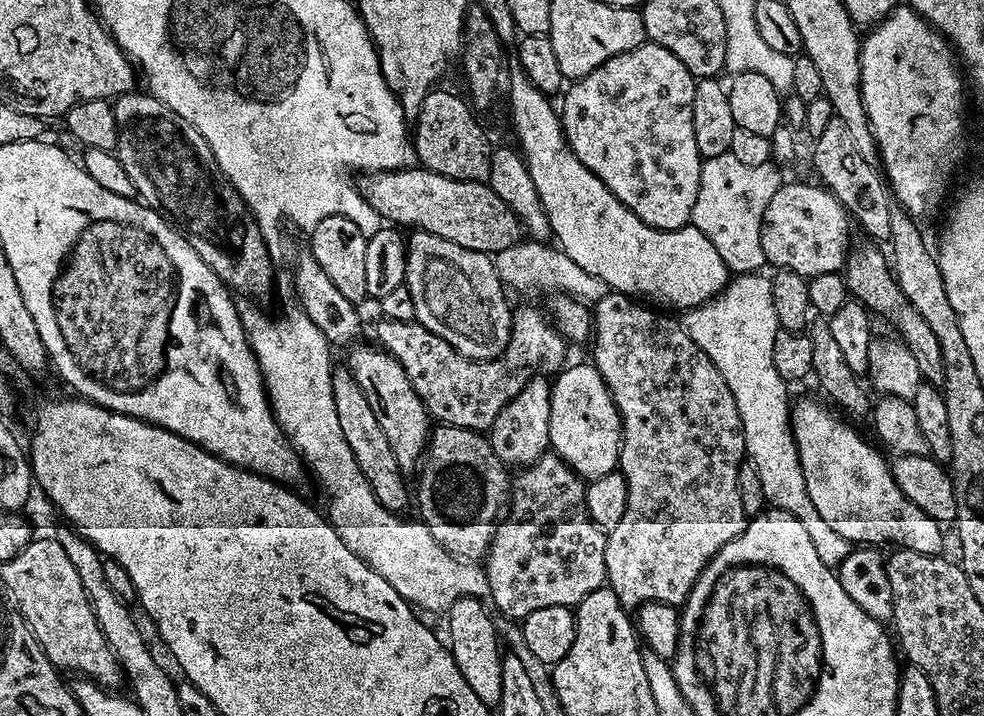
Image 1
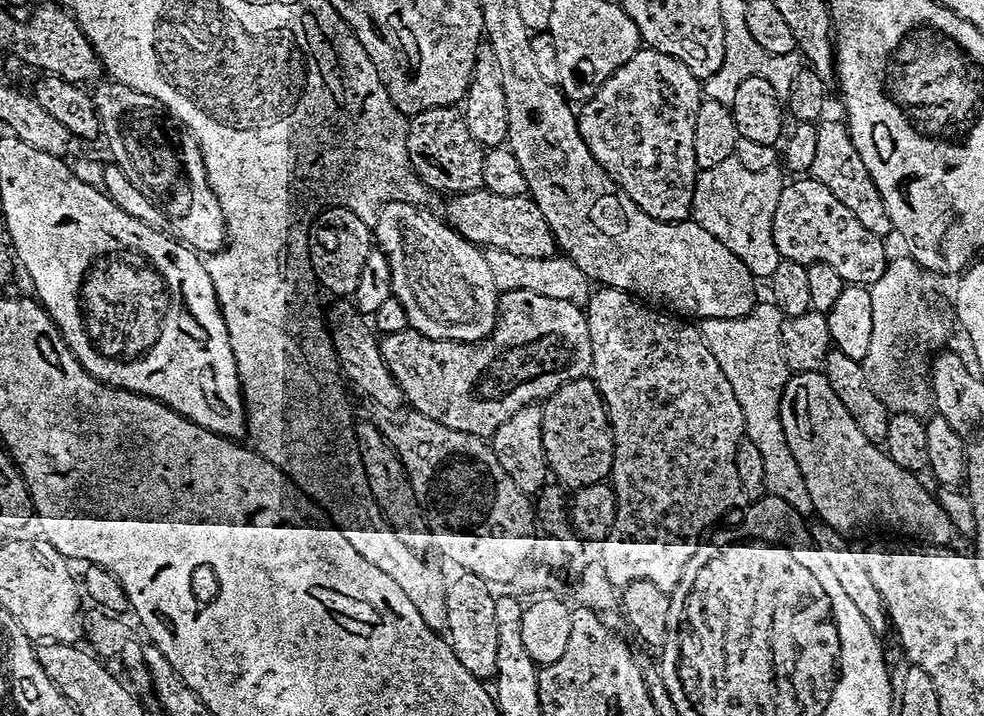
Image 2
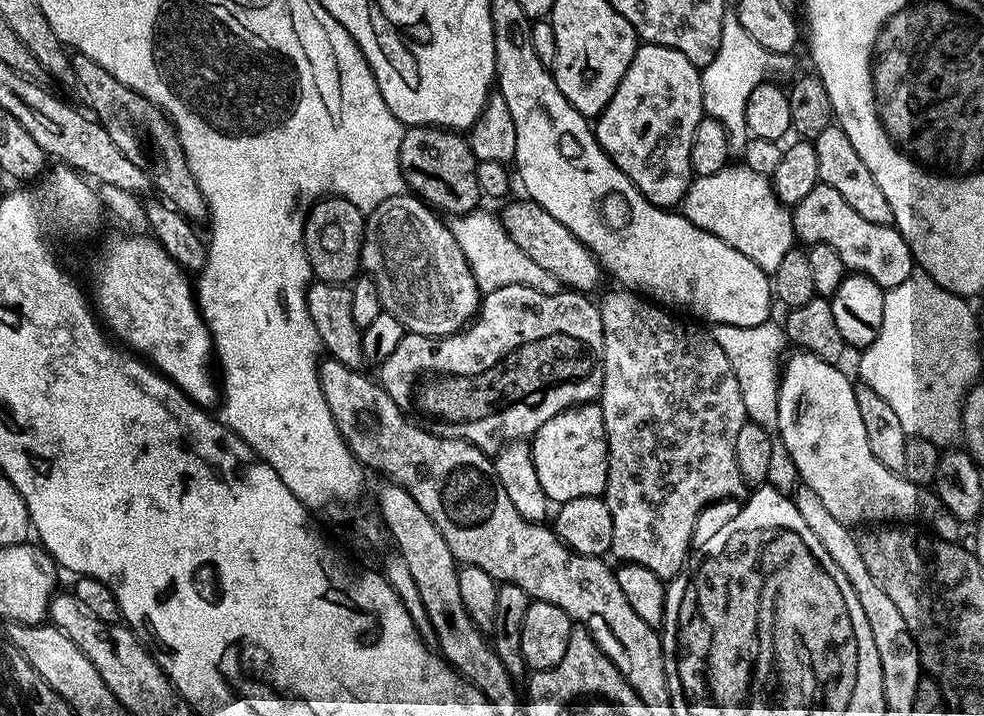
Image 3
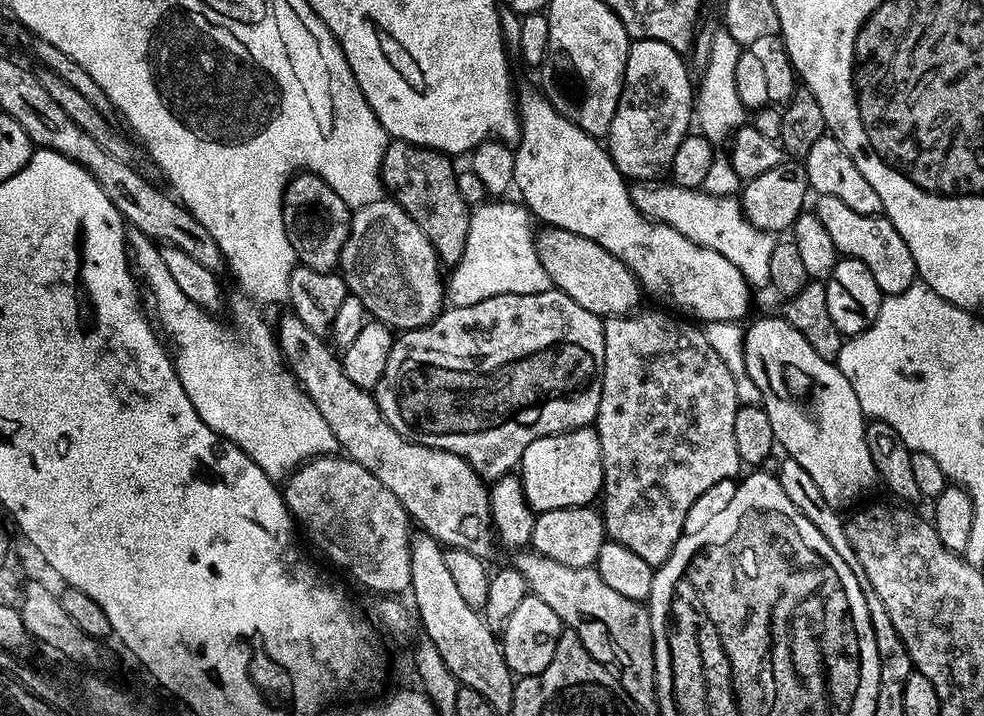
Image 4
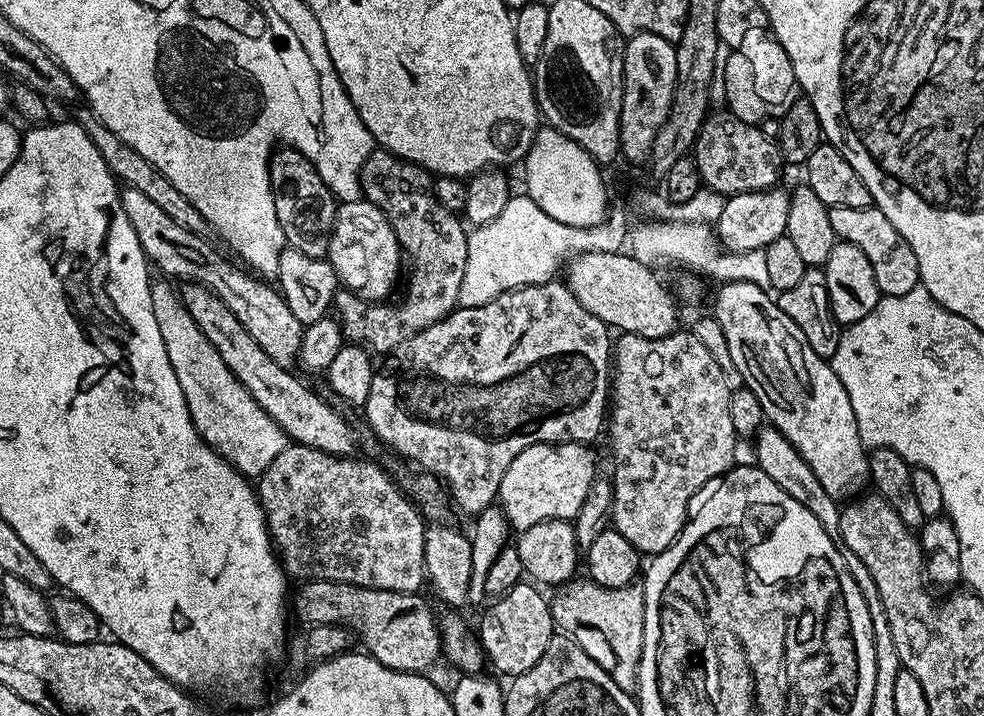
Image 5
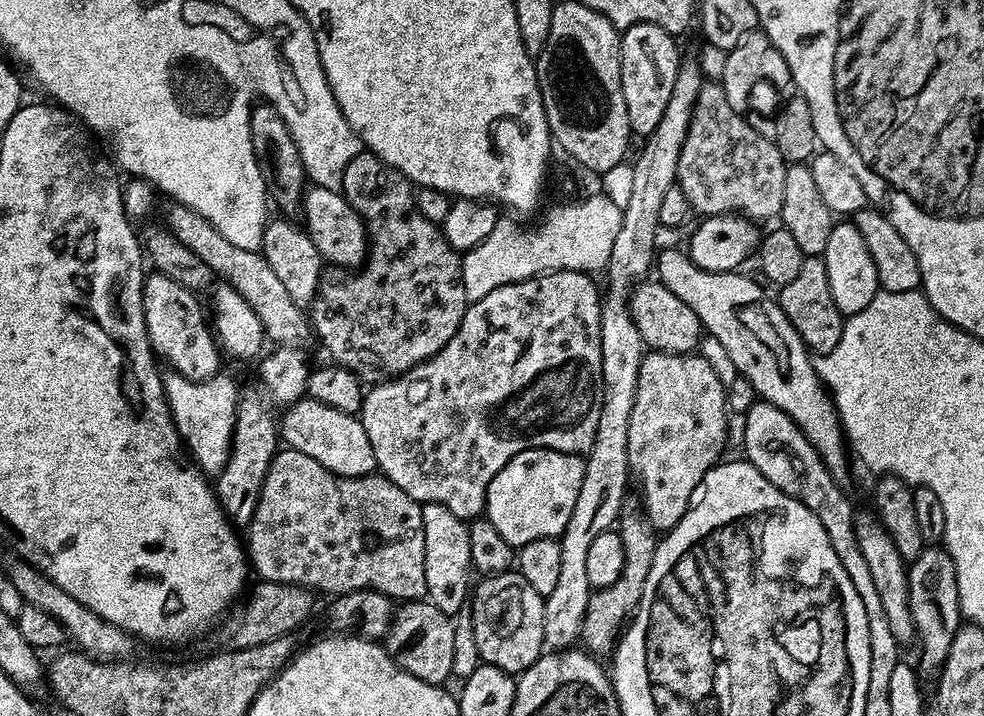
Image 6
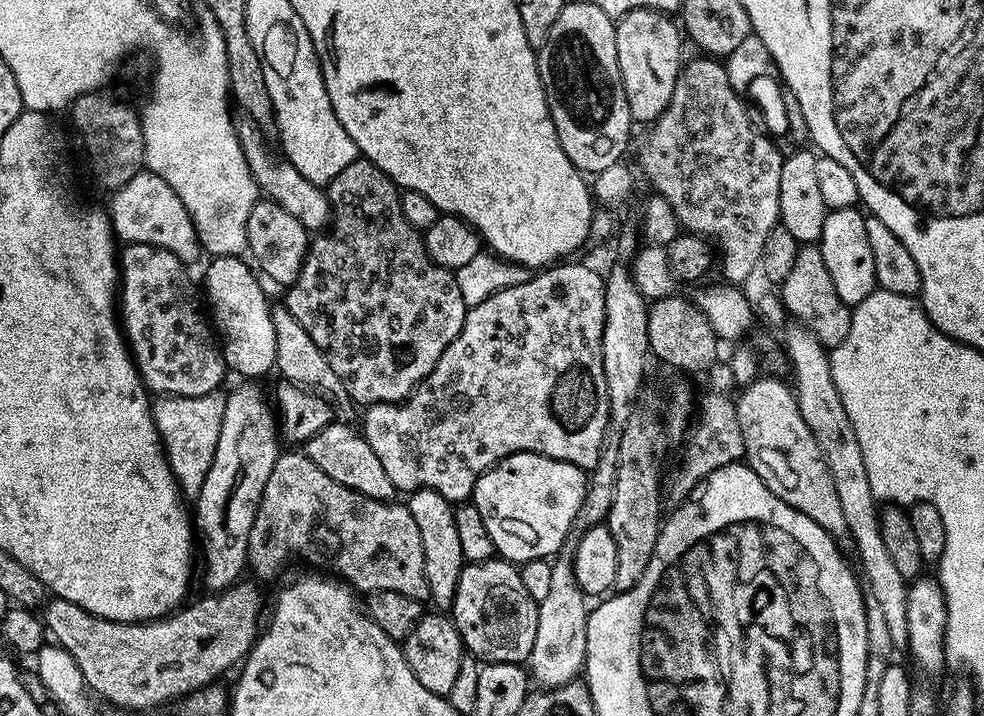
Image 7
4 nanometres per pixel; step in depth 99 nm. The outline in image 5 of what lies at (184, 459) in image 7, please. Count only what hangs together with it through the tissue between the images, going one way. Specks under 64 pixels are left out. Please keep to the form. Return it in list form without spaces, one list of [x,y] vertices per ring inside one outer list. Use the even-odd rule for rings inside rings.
[[[153,295],[154,318],[162,329],[162,342],[166,342],[166,354],[174,374],[178,374],[178,386],[186,398],[186,406],[198,434],[214,451],[234,465],[239,472],[249,478],[258,478],[282,454],[290,441],[278,422],[272,420],[266,410],[254,402],[254,398],[234,378],[234,374],[222,362],[218,350],[210,346],[206,334],[198,330],[194,318],[184,309],[183,303],[175,295]],[[173,296],[173,297],[172,297]]]

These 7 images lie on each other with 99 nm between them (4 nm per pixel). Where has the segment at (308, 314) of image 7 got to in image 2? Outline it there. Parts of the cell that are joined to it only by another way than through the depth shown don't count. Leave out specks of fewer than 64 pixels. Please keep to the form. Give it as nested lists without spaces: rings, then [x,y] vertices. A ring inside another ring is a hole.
[[[459,107],[422,110],[409,119],[408,126],[406,149],[409,150],[409,162],[425,189],[459,194],[476,192],[484,187],[483,160],[486,152],[474,134],[470,134],[470,126],[466,126],[464,113]]]

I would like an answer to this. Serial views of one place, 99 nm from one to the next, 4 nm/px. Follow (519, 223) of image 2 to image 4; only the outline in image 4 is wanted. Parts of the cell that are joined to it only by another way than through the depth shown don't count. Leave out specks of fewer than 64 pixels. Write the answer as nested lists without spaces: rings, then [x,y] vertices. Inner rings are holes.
[[[555,226],[541,227],[541,232],[534,236],[536,253],[542,262],[542,270],[551,278],[553,285],[564,292],[578,306],[590,310],[594,315],[607,318],[631,313],[642,297],[642,289],[636,273],[629,270],[617,256],[598,246],[596,240],[582,238],[570,230]]]

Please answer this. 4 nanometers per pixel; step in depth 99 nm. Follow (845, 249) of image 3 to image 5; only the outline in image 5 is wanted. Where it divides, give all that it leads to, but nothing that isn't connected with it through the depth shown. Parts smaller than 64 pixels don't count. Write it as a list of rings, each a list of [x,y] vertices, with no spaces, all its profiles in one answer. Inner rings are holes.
[[[833,204],[828,209],[830,226],[834,226],[837,241],[853,244],[870,258],[870,266],[874,270],[874,278],[878,282],[881,293],[886,296],[901,296],[910,294],[920,284],[918,258],[914,258],[914,250],[910,250],[910,242],[894,230],[894,222],[882,214],[875,206],[855,208],[845,204]]]

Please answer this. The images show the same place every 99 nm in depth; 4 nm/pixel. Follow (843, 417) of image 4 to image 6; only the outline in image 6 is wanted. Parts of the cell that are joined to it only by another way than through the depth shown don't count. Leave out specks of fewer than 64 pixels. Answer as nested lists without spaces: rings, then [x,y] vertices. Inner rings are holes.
[[[676,248],[659,249],[654,260],[654,272],[657,272],[659,283],[670,290],[670,294],[678,294],[690,310],[700,319],[701,329],[707,335],[718,338],[722,346],[730,353],[730,359],[734,361],[737,373],[744,376],[753,384],[757,397],[766,400],[768,403],[778,406],[778,410],[785,412],[788,417],[806,434],[810,446],[822,458],[822,462],[830,470],[830,474],[838,482],[844,482],[848,476],[848,456],[850,460],[850,448],[846,443],[844,429],[840,426],[840,415],[836,412],[836,406],[832,397],[828,395],[827,388],[820,383],[820,376],[816,372],[813,357],[808,347],[802,342],[802,338],[790,326],[786,314],[780,308],[775,299],[772,300],[751,280],[743,276],[743,271],[734,272],[707,272],[698,266],[688,257],[687,251]]]

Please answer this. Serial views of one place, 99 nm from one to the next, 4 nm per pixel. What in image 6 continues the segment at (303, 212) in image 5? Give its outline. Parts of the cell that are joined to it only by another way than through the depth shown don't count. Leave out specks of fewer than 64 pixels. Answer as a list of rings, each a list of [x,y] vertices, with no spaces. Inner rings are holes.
[[[260,102],[252,109],[250,118],[250,136],[253,139],[254,158],[261,168],[264,176],[267,195],[281,208],[281,213],[292,214],[301,207],[306,191],[306,175],[303,158],[300,156],[298,146],[287,128],[286,122],[280,117],[280,111],[273,104]],[[305,182],[305,184],[304,184]]]

